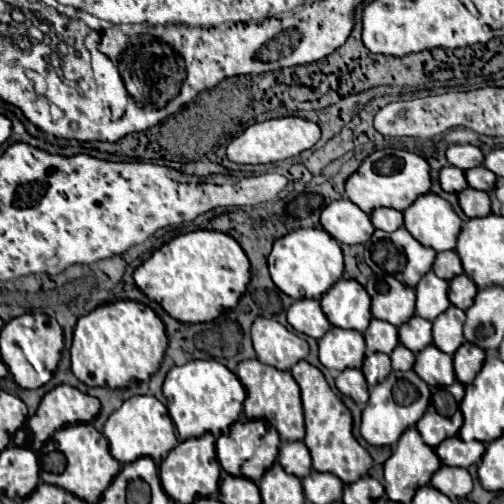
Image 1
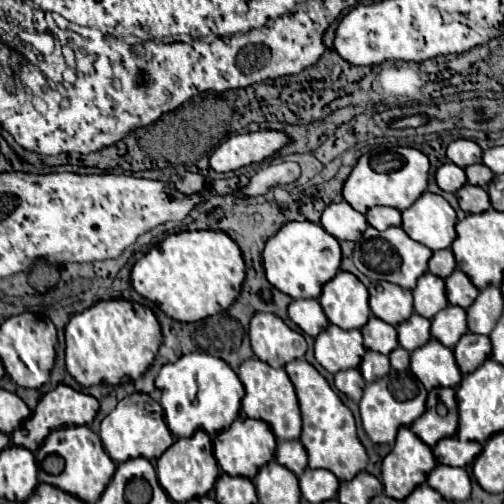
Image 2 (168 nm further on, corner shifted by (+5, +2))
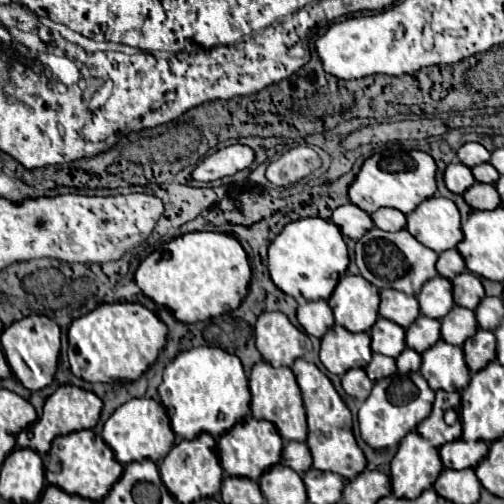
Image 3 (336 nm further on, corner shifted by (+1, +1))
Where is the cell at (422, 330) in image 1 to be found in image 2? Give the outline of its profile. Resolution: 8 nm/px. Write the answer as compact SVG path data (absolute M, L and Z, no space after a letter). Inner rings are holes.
M413 314L411 318L407 318L403 324L397 326L397 332L399 332L399 344L407 350L407 352L413 352L417 348L421 348L423 344L429 342L431 338L431 322L419 314Z

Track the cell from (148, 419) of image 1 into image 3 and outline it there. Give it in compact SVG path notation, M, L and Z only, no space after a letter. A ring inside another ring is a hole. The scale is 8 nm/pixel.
M143 397L143 399L131 399L123 403L103 425L103 439L113 449L115 459L119 463L133 463L141 459L151 459L155 463L163 461L163 457L169 453L169 449L175 443L175 433L171 429L167 411L161 403L155 399Z

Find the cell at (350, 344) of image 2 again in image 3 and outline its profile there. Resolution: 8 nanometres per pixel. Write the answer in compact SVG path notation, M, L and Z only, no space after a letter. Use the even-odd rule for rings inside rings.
M335 325L321 339L321 363L335 375L343 375L353 367L365 367L373 355L369 343L369 333L351 333Z

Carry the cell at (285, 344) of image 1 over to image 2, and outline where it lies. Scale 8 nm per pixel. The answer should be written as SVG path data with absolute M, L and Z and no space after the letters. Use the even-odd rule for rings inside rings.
M257 312L249 328L251 348L255 356L273 368L283 368L295 358L303 358L307 342L301 332L289 328L279 316Z

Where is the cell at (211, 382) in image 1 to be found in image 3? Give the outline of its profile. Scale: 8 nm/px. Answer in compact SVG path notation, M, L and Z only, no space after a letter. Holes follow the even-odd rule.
M195 347L179 353L165 367L159 395L171 419L171 429L181 439L195 439L201 433L221 437L227 429L231 429L231 425L239 423L247 415L251 401L239 357L217 347Z

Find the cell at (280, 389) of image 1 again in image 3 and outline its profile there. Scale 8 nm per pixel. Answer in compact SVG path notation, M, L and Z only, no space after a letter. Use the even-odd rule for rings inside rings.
M265 361L253 365L249 375L249 389L251 389L251 413L255 419L271 421L285 441L305 441L307 439L307 423L305 423L305 409L299 385L295 375L289 367L273 367Z

